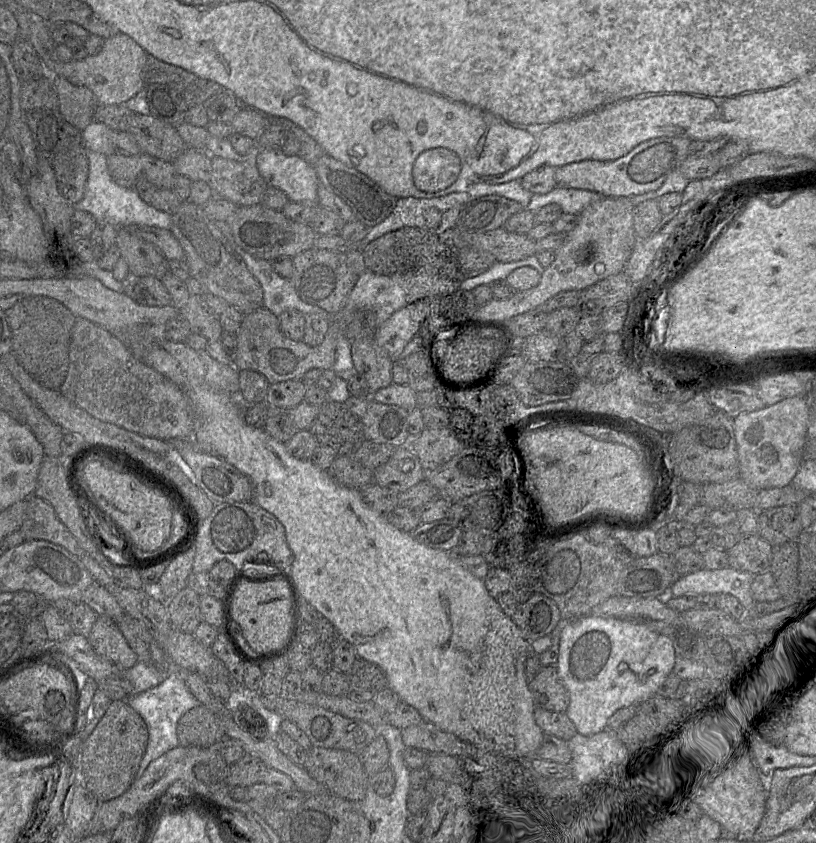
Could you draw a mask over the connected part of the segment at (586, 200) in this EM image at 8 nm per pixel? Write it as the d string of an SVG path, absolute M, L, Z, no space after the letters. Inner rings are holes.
M557 185L548 193L533 194L525 209L535 212L545 205L555 203L561 207L563 213L578 215L587 206L602 198L605 197L593 191Z

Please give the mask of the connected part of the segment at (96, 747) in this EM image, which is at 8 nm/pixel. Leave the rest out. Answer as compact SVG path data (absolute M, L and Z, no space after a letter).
M113 700L92 733L79 746L78 757L74 759L75 781L88 789L99 803L119 797L135 781L135 774L145 753L147 742L148 729L140 714L126 700Z

